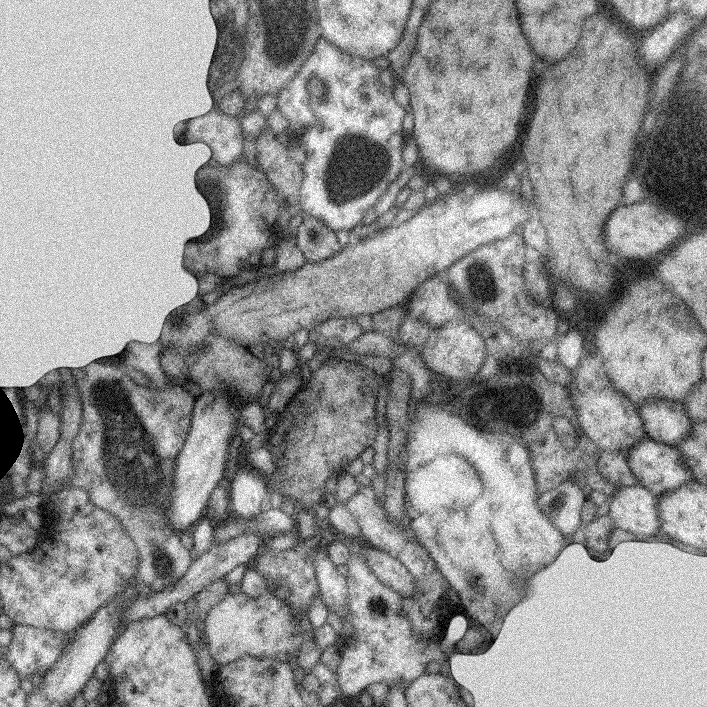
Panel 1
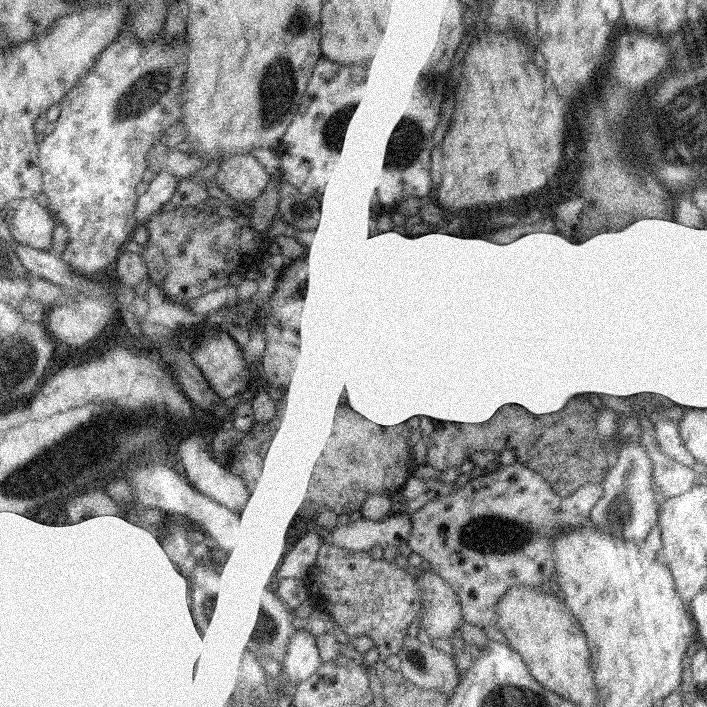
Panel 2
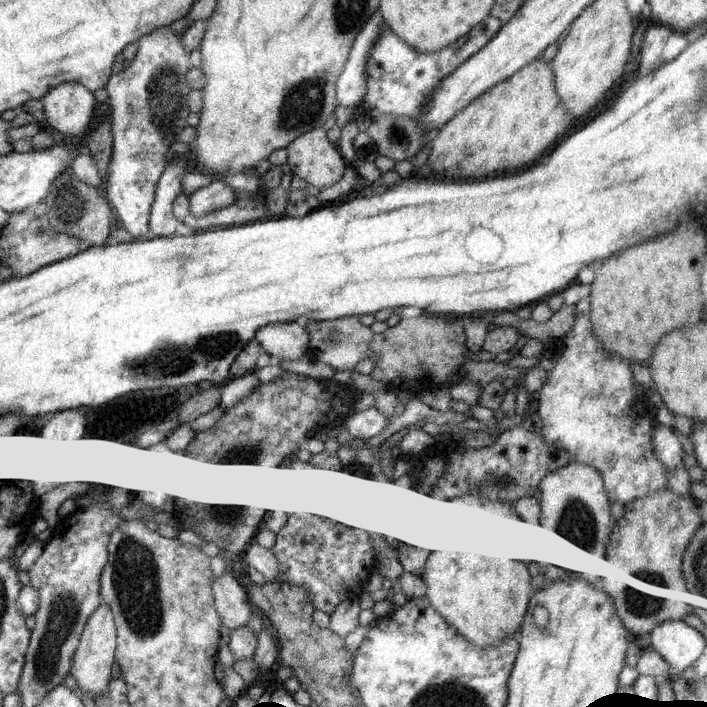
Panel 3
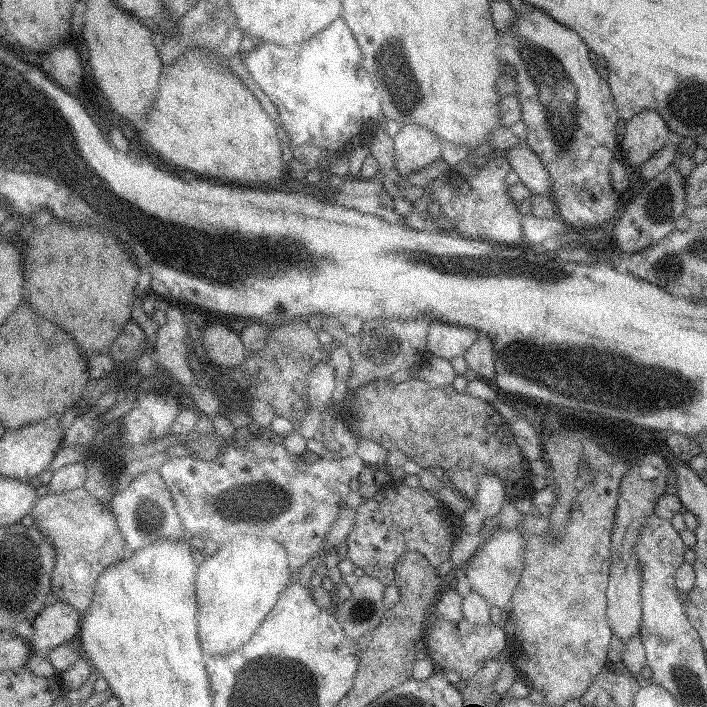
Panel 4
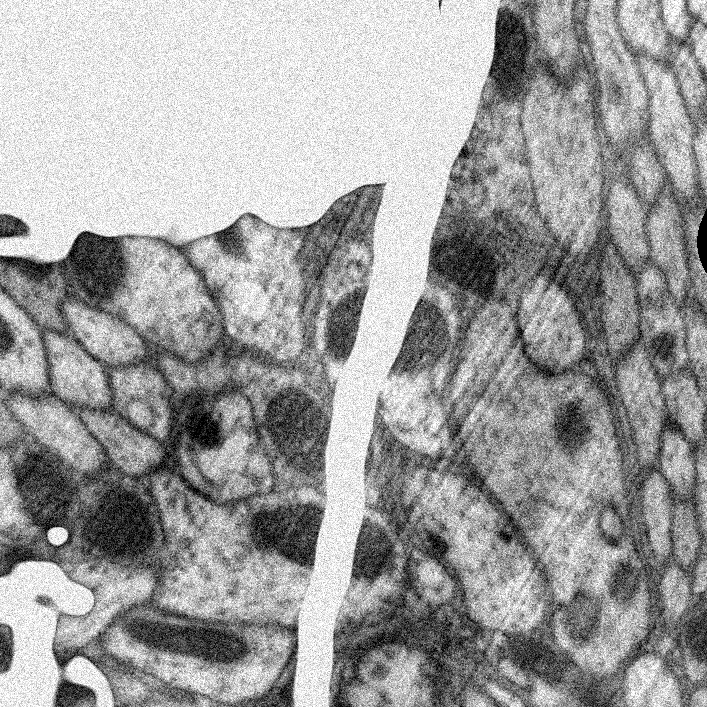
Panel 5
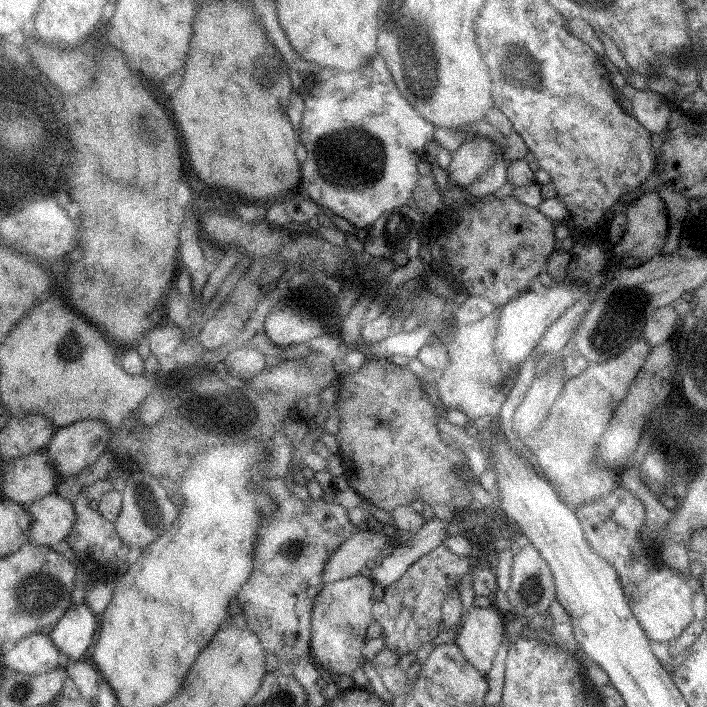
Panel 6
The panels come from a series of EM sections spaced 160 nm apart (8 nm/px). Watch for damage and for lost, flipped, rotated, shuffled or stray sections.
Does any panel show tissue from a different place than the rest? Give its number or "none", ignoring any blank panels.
5

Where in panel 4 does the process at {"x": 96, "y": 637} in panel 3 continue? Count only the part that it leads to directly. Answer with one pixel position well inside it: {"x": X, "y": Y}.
{"x": 638, "y": 492}

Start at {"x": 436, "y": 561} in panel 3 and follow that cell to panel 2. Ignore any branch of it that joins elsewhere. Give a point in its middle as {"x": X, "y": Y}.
{"x": 549, "y": 639}

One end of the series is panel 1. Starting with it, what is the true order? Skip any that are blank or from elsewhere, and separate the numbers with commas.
1, 6, 2, 4, 3

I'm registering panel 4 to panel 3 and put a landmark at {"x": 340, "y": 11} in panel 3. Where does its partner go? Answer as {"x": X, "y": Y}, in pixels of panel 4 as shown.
{"x": 379, "y": 17}

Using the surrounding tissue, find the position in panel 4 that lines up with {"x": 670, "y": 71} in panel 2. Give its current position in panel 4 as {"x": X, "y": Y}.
{"x": 25, "y": 66}

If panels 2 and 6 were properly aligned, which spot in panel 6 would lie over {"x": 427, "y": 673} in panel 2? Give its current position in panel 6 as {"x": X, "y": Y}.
{"x": 360, "y": 680}

